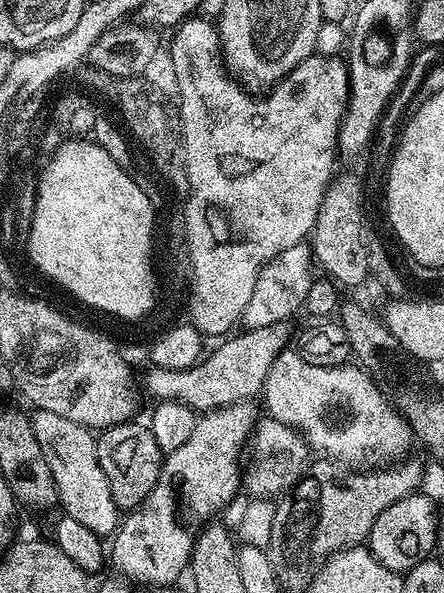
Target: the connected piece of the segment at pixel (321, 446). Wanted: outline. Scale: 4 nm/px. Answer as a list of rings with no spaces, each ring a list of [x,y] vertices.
[[[307,363],[304,367],[296,367],[292,375],[280,375],[280,371],[270,369],[262,392],[262,400],[264,399],[265,405],[268,406],[267,414],[282,421],[292,430],[299,431],[313,452],[321,451],[319,454],[329,460],[339,461],[344,465],[389,465],[403,460],[408,455],[408,446],[414,443],[407,421],[389,402],[385,393],[383,395],[376,388],[376,383],[372,380],[375,378],[367,370],[351,371],[350,368],[348,365],[315,367]]]

